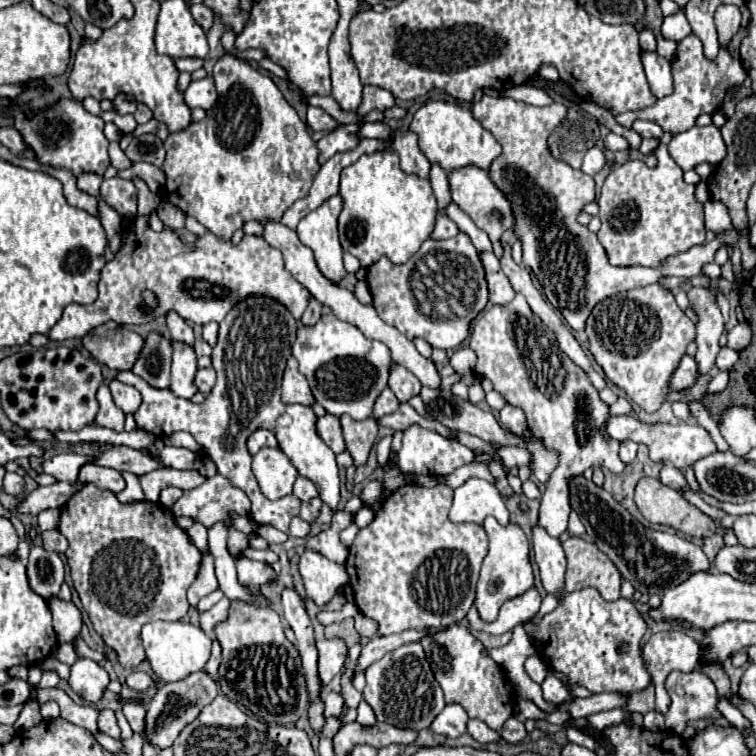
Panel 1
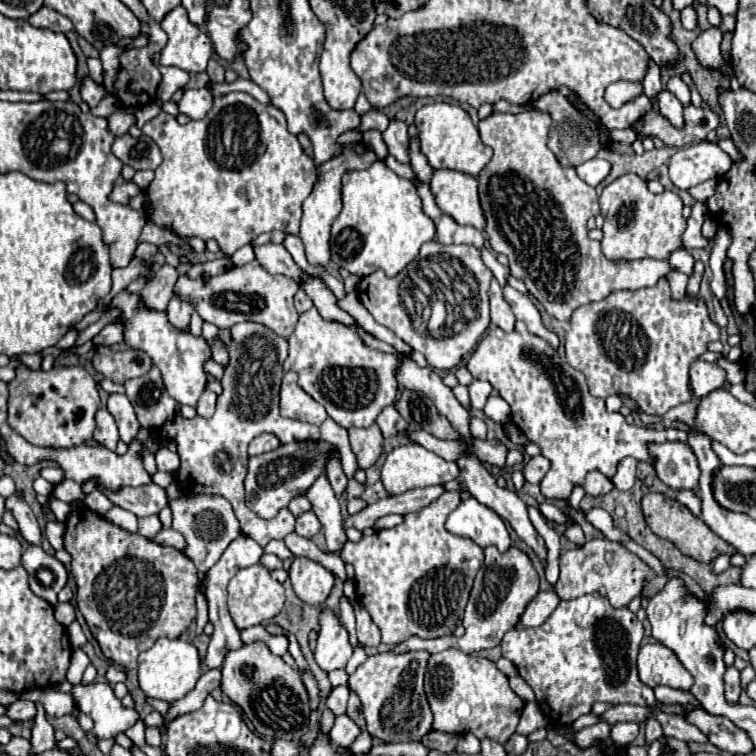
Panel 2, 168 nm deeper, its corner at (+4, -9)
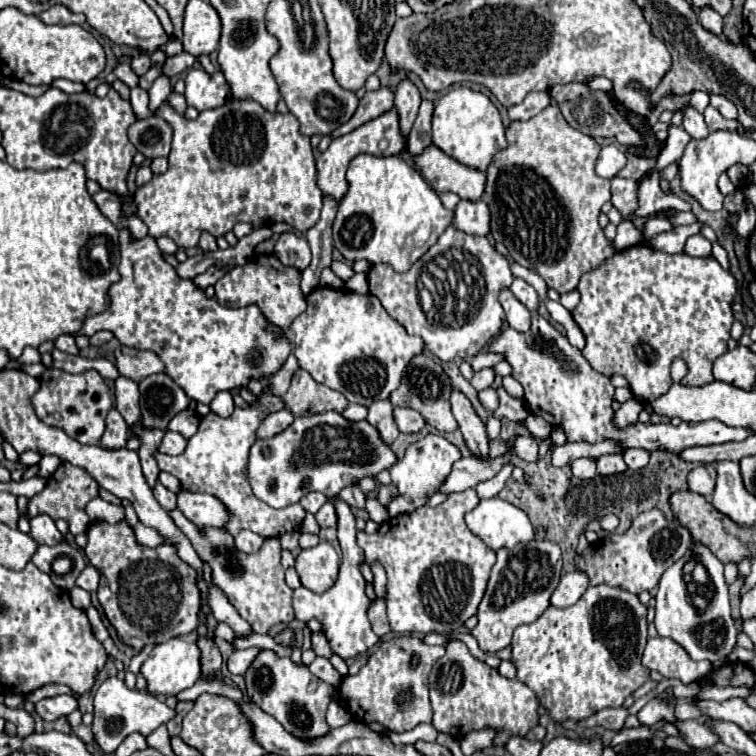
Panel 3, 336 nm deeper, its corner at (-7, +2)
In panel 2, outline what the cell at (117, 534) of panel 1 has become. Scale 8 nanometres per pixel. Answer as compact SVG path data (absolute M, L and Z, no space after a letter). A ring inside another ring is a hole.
M86 507L70 513L66 521L64 547L72 555L72 575L78 585L78 609L94 639L100 643L102 653L124 669L136 669L138 655L152 647L156 639L178 639L196 617L196 567L182 551L158 545L138 533L124 531Z

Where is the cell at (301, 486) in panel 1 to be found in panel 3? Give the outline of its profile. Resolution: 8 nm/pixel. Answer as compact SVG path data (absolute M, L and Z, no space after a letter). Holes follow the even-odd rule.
M309 492L309 494L305 494L303 498L301 498L301 506L307 510L307 512L311 512L311 514L315 514L323 504L327 502L327 496L323 496L321 492Z

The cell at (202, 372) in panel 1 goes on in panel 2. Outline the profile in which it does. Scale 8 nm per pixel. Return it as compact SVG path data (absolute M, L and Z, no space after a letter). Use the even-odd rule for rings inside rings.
M206 389L202 393L202 397L200 397L200 401L198 401L196 411L198 411L200 417L206 417L208 419L208 417L214 415L214 407L216 407L216 393L210 391L210 389Z

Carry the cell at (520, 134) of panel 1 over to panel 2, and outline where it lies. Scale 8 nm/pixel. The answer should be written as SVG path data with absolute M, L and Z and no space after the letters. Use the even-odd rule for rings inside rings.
M522 111L518 115L492 113L488 119L478 123L482 141L494 149L492 161L478 175L478 193L480 205L484 211L484 231L488 235L488 243L496 253L504 253L508 257L508 267L512 277L522 279L528 291L542 303L548 315L568 321L572 311L584 303L600 301L612 291L618 289L640 289L652 287L658 277L666 277L670 273L668 261L658 259L636 259L632 263L616 263L610 261L598 241L592 241L586 231L586 221L600 213L596 189L584 183L574 167L564 167L556 159L556 155L548 149L548 129L550 115L544 111Z

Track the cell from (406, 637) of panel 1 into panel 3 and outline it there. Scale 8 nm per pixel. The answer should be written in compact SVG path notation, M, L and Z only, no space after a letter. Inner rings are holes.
M531 540L531 542L525 542L525 544L517 544L511 550L509 548L499 548L497 550L497 562L495 562L495 566L491 570L491 576L489 576L489 582L487 582L485 596L483 596L483 600L479 604L479 610L477 610L479 624L471 630L471 634L479 642L479 648L483 652L497 652L497 650L509 646L513 630L519 624L535 622L549 608L549 596L557 588L559 578L561 578L561 550L555 542Z

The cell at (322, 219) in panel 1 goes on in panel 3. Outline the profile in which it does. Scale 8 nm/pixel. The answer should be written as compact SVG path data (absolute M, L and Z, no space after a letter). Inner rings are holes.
M389 110L389 112L381 114L379 118L365 122L363 126L355 128L353 132L339 136L331 142L331 146L317 158L317 186L323 192L323 196L329 196L335 202L341 202L349 190L349 182L345 178L345 172L347 172L347 164L351 158L355 158L357 154L361 153L382 157L393 156L393 154L399 154L403 148L405 148L405 138L399 134L397 112Z

